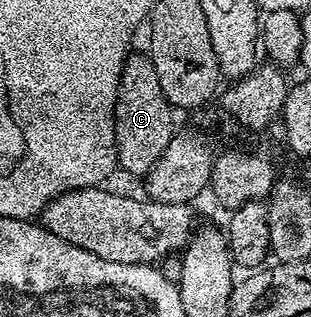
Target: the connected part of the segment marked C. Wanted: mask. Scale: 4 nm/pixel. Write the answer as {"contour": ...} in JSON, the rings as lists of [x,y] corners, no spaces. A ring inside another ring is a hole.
{"contour":[[[142,54],[129,55],[124,62],[119,80],[118,94],[115,96],[115,146],[117,165],[134,176],[145,177],[169,146],[174,127],[173,107],[165,98],[158,74],[151,59]]]}

